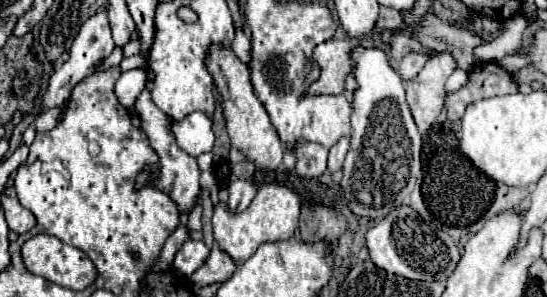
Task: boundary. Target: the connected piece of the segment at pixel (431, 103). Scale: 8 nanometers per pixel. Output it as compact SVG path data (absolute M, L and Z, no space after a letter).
M444 52L430 58L420 74L406 84L406 100L420 132L428 132L434 120L440 116L446 100L444 84L454 68L456 62L452 54Z

